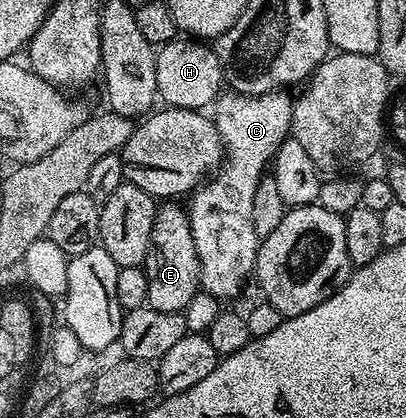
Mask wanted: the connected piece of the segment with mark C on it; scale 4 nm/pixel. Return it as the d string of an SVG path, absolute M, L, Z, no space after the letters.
M233 90L227 91L227 96L225 94L219 95L212 104L212 119L216 130L220 134L222 139L222 146L224 149L224 159L222 161L222 167L220 171L211 179L209 182L203 183L201 187L193 193L192 199L194 201L188 204L188 215L190 217L190 229L192 230L192 238L196 242L196 254L200 258L200 270L202 271L202 279L200 281L201 291L212 294L220 302L227 302L233 296L238 296L242 292L242 287L246 284L246 276L248 277L254 271L254 263L258 257L258 246L260 243L260 231L254 225L254 195L258 192L258 183L262 180L262 171L269 169L271 167L272 161L276 153L278 153L278 147L280 147L283 142L290 136L290 112L292 109L291 97L286 97L287 93L285 91L279 90L276 92L269 92L263 96L244 96L241 92L236 92Z

